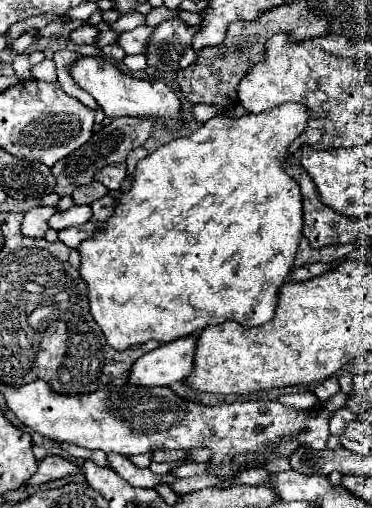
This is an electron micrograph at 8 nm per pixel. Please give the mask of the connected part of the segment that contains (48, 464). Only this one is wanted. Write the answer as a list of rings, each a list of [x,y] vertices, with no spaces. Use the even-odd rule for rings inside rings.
[[[48,453],[42,461],[38,461],[38,469],[30,477],[28,485],[42,485],[42,483],[48,483],[52,479],[60,479],[60,477],[76,475],[76,473],[78,473],[78,467],[74,463],[62,459],[60,455]]]

